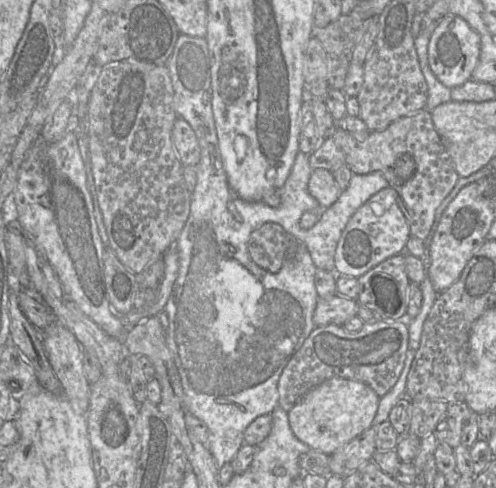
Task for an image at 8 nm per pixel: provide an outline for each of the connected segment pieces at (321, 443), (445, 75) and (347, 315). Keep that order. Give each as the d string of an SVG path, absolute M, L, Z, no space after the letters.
M341 377L325 380L306 392L288 411L293 434L311 449L331 455L373 424L380 397L367 384Z
M447 14L433 31L428 44L428 63L436 78L448 88L460 86L471 79L480 56L480 36L461 17Z
M338 294L330 298L318 297L313 322L315 326L343 326L346 321L357 315L358 305L357 299L348 299Z

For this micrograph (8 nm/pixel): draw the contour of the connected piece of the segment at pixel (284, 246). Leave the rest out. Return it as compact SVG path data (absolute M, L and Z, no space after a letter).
M266 222L250 234L249 255L259 267L277 273L286 259L290 238L281 225Z

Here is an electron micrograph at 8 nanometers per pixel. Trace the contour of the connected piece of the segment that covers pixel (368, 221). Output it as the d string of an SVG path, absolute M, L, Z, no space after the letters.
M390 186L373 195L349 219L338 241L334 256L337 275L359 278L384 260L406 252L410 238L408 222L397 204L397 193Z

